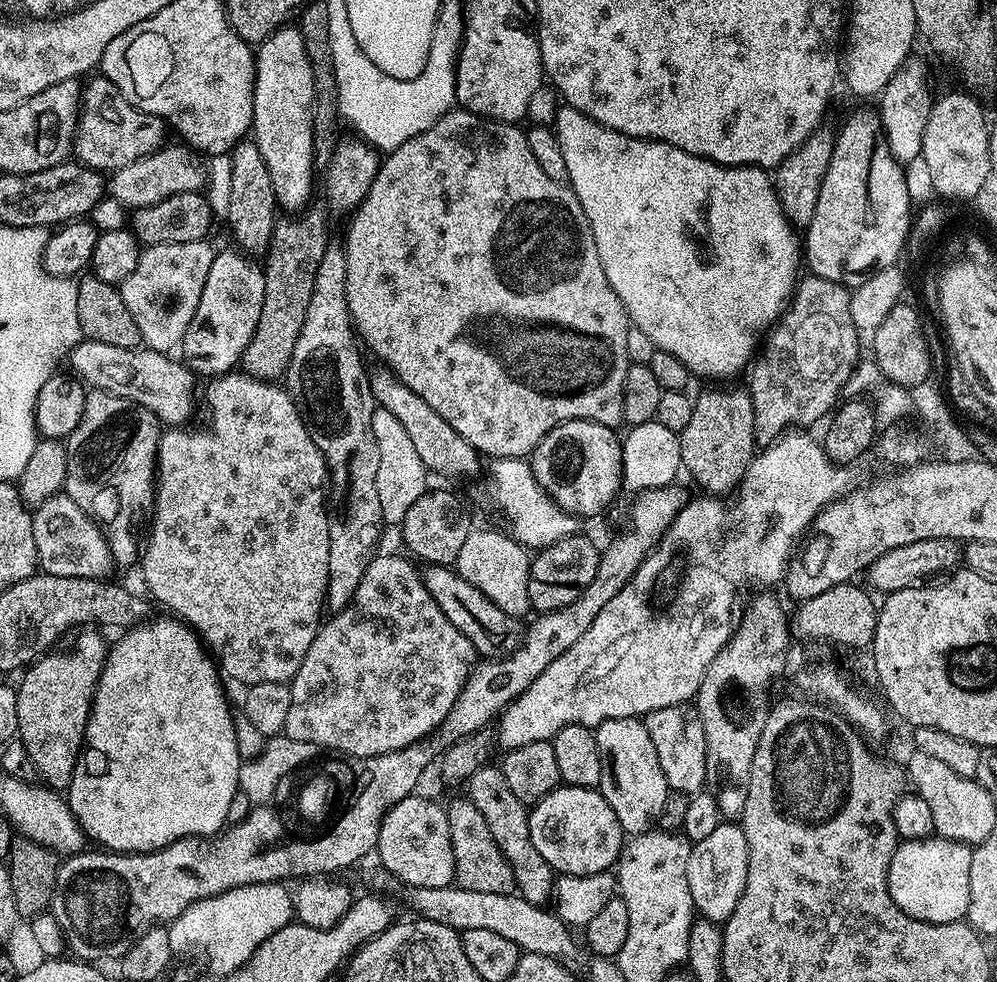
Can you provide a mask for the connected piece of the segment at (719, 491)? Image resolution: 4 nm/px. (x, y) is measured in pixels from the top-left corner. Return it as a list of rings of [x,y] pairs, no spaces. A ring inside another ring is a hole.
[[[708,386],[708,389],[692,401],[690,422],[679,432],[681,444],[681,462],[683,471],[693,476],[701,484],[705,493],[717,498],[723,497],[723,492],[732,494],[740,487],[740,480],[752,464],[752,457],[758,445],[754,438],[754,406],[747,387],[720,388],[724,386]]]

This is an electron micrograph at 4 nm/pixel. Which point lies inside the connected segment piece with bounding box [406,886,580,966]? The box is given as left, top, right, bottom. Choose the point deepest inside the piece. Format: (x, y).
(527, 925)

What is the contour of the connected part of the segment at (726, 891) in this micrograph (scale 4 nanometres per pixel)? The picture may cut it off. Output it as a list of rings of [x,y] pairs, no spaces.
[[[721,822],[718,830],[691,845],[686,865],[686,882],[689,883],[695,911],[708,920],[728,920],[730,914],[734,914],[734,906],[738,906],[742,898],[747,873],[748,843],[743,827],[736,822]]]

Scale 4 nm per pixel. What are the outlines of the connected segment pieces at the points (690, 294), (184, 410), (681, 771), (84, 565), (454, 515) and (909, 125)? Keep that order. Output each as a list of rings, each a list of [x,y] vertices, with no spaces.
[[[567,106],[557,107],[554,131],[558,146],[562,146],[562,155],[566,157],[568,184],[590,222],[594,242],[598,246],[598,258],[602,258],[602,270],[606,270],[606,278],[610,278],[614,294],[618,294],[618,298],[624,303],[629,321],[638,330],[642,330],[642,334],[646,334],[650,342],[654,342],[657,350],[674,354],[674,358],[678,358],[693,377],[705,376],[708,382],[720,382],[723,381],[720,380],[723,376],[736,376],[744,367],[745,371],[753,363],[761,347],[762,337],[788,307],[802,272],[802,244],[798,236],[796,240],[792,233],[794,225],[782,210],[773,177],[765,169],[751,164],[743,164],[737,168],[715,164],[713,160],[695,156],[686,150],[678,150],[669,144],[627,136],[602,126],[594,118]]]
[[[81,339],[66,357],[71,371],[89,389],[109,392],[148,408],[164,426],[184,426],[192,416],[192,407],[198,404],[197,377],[191,368],[171,355],[154,352],[147,346],[123,348],[106,342]]]
[[[666,706],[662,710],[654,710],[643,717],[646,730],[650,730],[650,738],[654,741],[654,750],[658,754],[658,763],[662,766],[662,774],[666,774],[669,789],[674,792],[695,794],[705,787],[706,774],[706,730],[702,730],[702,718],[692,706]]]
[[[56,493],[33,511],[34,544],[39,569],[54,577],[88,577],[107,579],[114,568],[107,535],[91,516],[85,514],[73,499]]]
[[[444,488],[438,489],[437,492],[424,491],[421,497],[410,506],[410,510],[406,511],[404,520],[398,525],[398,531],[404,539],[405,546],[413,552],[411,555],[417,561],[424,560],[425,565],[455,565],[466,538],[473,530],[474,523],[472,524],[471,518],[468,517],[463,502],[454,493],[447,492]]]
[[[909,58],[890,78],[890,82],[879,93],[880,108],[878,115],[880,125],[884,127],[884,141],[888,149],[899,160],[901,165],[908,166],[911,160],[919,161],[922,150],[922,134],[926,130],[926,122],[930,118],[930,110],[934,96],[928,93],[928,68],[922,61]]]

